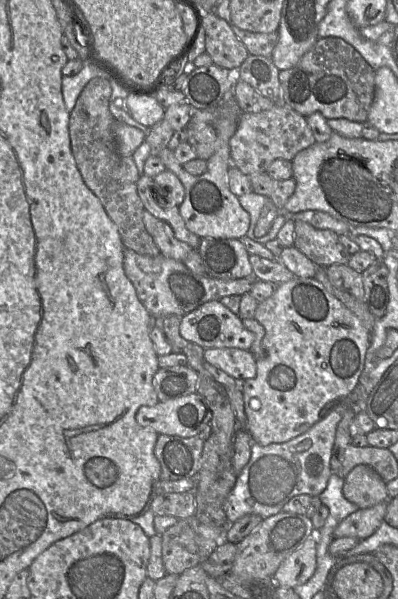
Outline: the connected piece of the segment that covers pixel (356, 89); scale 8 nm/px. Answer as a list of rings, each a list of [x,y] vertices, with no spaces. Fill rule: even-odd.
[[[339,37],[319,38],[291,68],[280,70],[281,104],[308,117],[320,113],[327,120],[344,118],[367,123],[375,94],[375,69]]]

